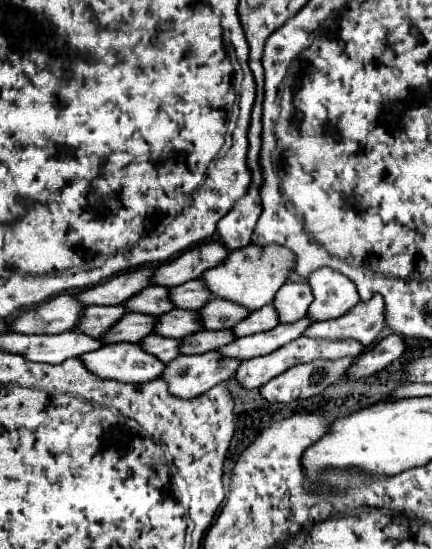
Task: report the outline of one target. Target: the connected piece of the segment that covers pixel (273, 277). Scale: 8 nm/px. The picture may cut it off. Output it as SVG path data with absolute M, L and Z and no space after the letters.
M249 244L241 250L229 252L227 260L221 262L219 266L209 268L201 280L205 282L205 288L223 300L235 302L245 306L247 310L259 310L265 304L271 304L277 290L285 284L289 270L295 264L295 256L293 252L289 252L287 248L281 246L255 246Z

